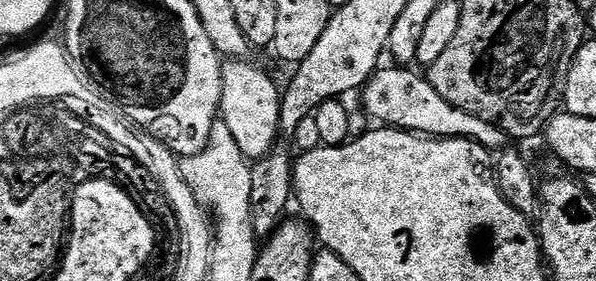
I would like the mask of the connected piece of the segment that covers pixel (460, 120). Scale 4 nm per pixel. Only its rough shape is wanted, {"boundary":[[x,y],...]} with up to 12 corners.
{"boundary":[[376,71],[361,91],[376,124],[470,139],[499,153],[500,127],[449,105],[420,72]]}

